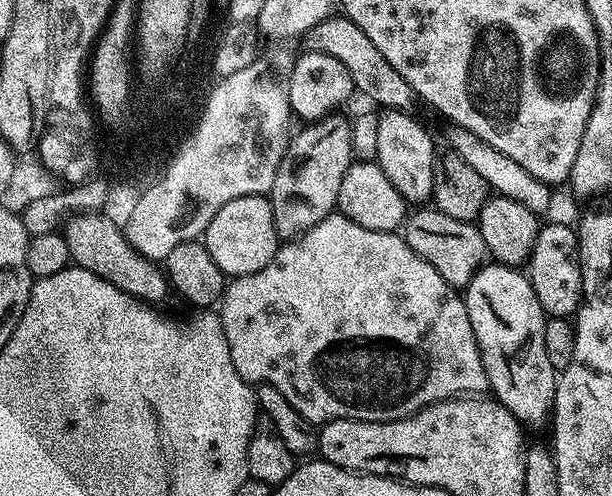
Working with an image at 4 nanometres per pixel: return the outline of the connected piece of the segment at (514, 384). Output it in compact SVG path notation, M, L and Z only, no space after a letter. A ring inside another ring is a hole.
M483 263L464 289L464 299L468 310L468 322L472 322L472 334L476 334L476 346L484 362L489 391L493 399L507 408L518 419L519 424L542 424L551 419L554 411L554 385L556 373L548 354L544 351L544 326L548 319L545 310L532 290L529 275L507 264Z

